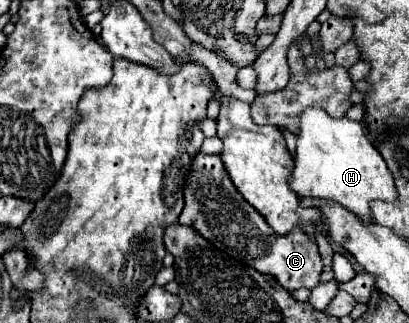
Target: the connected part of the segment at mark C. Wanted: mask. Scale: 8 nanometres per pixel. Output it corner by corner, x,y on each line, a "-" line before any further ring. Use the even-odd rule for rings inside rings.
198,153
192,161
190,173
184,183
184,209
178,223
192,225
202,237
206,237
214,247
244,261
260,273
276,277
276,281
286,291
296,291
300,287
314,289
320,283
322,259
314,241
306,237
300,227
294,227
286,235
274,233
266,219
236,191
232,185
220,155

